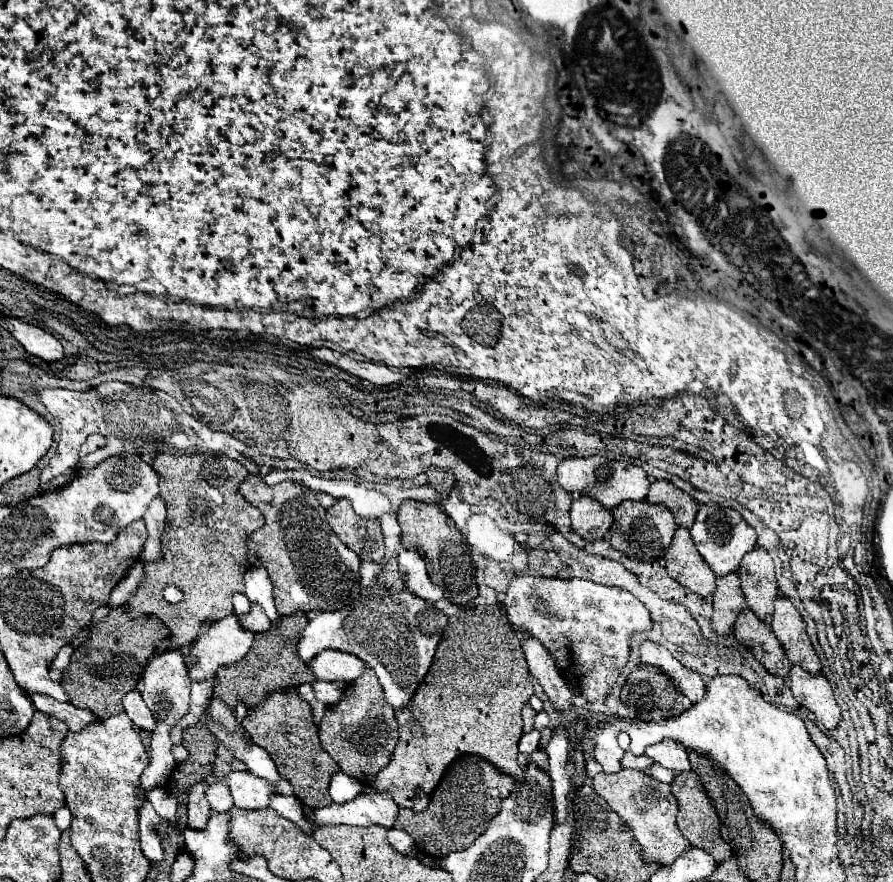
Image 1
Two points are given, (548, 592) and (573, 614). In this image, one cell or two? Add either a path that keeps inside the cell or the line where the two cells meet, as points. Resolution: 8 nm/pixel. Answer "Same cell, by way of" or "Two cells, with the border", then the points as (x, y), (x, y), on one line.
Same cell, by way of (559, 603)

